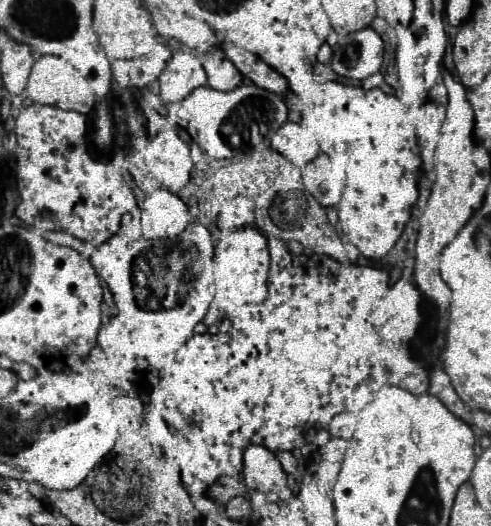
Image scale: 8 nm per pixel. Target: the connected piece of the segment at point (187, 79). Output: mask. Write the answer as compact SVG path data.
M174 51L160 75L160 97L164 101L180 101L202 85L206 85L206 73L200 59L192 51Z

